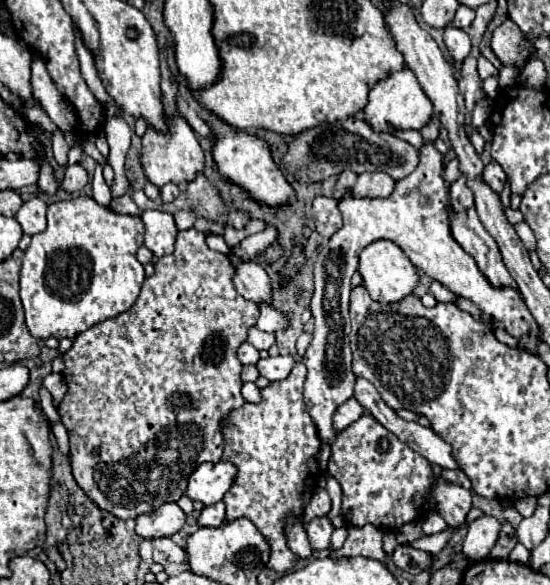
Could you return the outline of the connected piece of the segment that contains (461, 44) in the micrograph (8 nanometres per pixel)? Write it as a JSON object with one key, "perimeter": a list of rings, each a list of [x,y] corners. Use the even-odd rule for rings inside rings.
{"perimeter":[[[454,25],[444,27],[444,43],[454,61],[462,61],[470,53],[470,37]]]}

